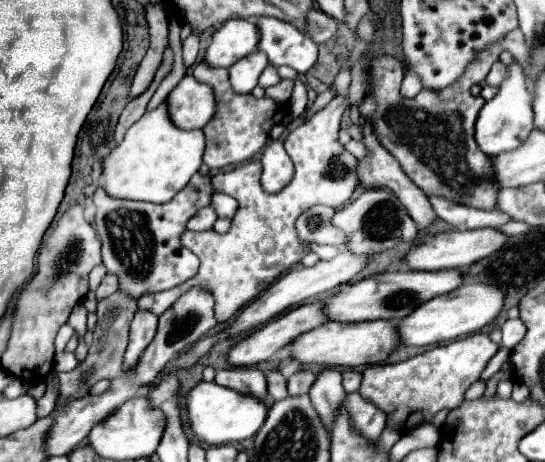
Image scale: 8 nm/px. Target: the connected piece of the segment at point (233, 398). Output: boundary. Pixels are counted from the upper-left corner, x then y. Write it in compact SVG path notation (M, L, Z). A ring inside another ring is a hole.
M204 380L198 382L184 396L184 400L186 400L186 410L188 410L190 430L194 432L198 442L208 444L208 446L232 444L232 442L240 442L254 436L268 414L268 408L260 400L238 394L224 386L218 386L216 382L204 382Z

